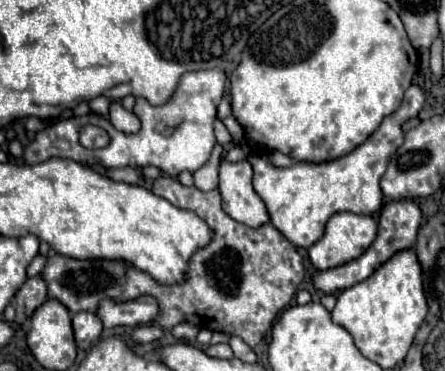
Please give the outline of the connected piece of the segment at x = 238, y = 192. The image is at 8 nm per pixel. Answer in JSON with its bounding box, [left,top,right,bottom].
[219,159,269,227]

